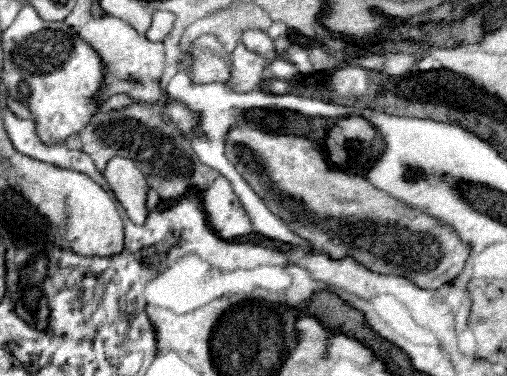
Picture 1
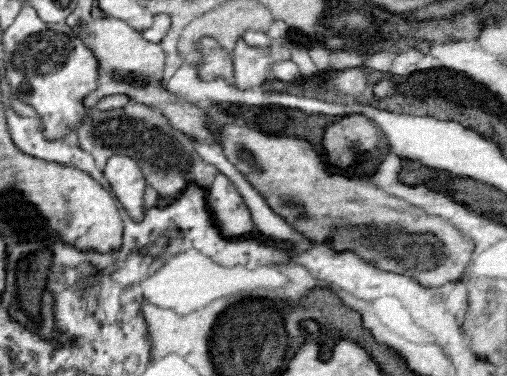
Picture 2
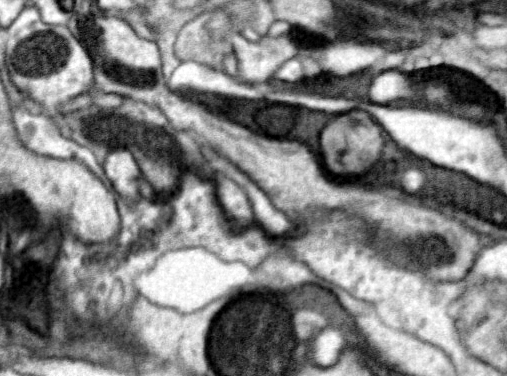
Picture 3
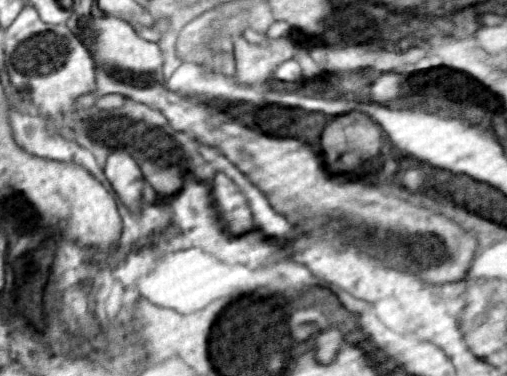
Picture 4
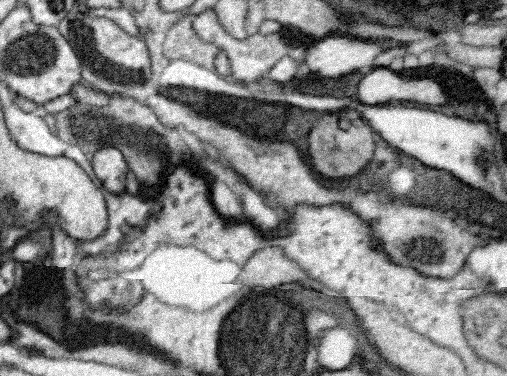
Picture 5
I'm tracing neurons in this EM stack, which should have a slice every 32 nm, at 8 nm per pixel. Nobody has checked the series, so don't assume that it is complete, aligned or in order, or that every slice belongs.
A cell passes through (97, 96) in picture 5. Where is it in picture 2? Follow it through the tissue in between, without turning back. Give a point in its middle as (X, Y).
(113, 102)

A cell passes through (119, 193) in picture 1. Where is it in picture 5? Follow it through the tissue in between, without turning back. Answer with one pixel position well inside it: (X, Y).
(109, 165)

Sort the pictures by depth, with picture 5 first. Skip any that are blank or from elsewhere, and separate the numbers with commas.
5, 3, 4, 2, 1

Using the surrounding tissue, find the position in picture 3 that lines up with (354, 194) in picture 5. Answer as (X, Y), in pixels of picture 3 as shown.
(365, 194)

